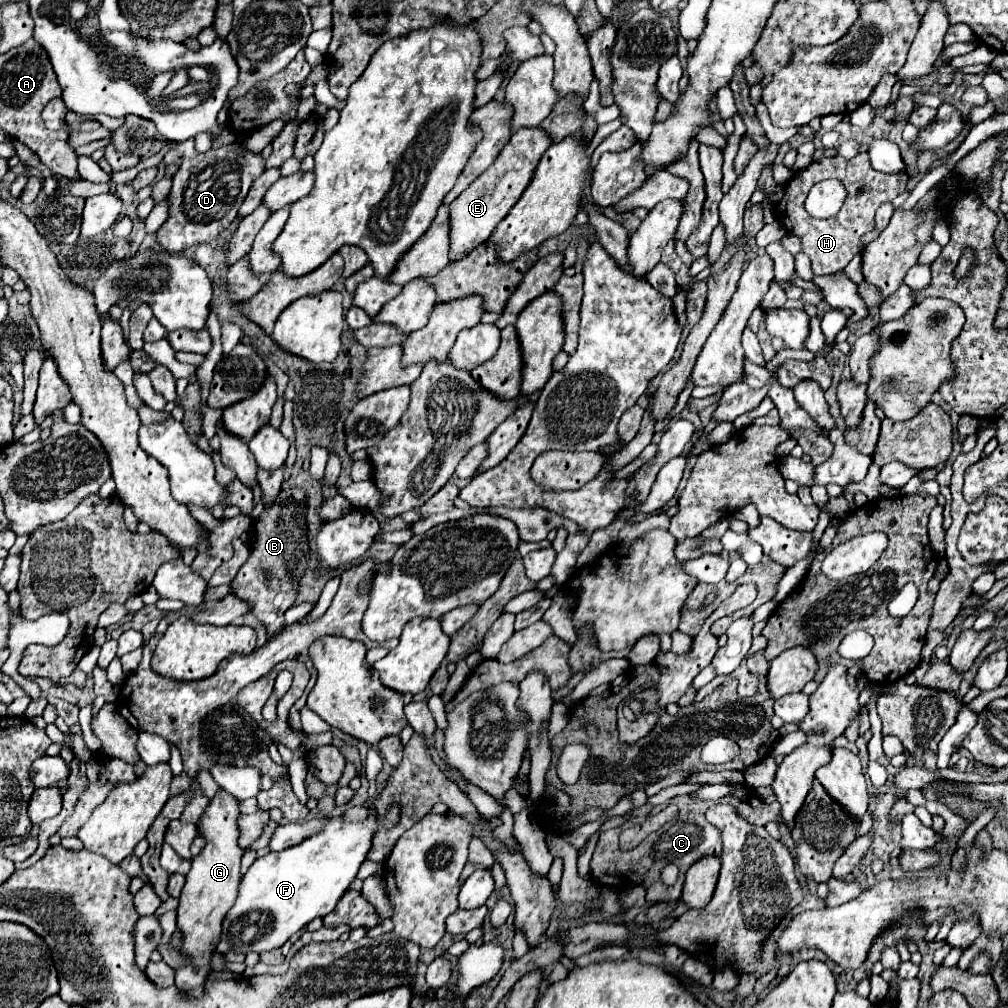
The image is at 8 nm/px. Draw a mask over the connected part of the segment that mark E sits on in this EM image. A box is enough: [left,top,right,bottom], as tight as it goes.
[450,128,554,262]

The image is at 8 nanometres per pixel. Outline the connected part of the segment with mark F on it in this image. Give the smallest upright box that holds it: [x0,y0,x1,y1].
[216,810,378,954]

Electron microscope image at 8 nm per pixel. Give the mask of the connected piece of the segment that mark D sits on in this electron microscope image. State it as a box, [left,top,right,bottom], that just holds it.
[156,140,266,254]

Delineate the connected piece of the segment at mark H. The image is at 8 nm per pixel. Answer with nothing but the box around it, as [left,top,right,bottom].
[774,154,908,276]

